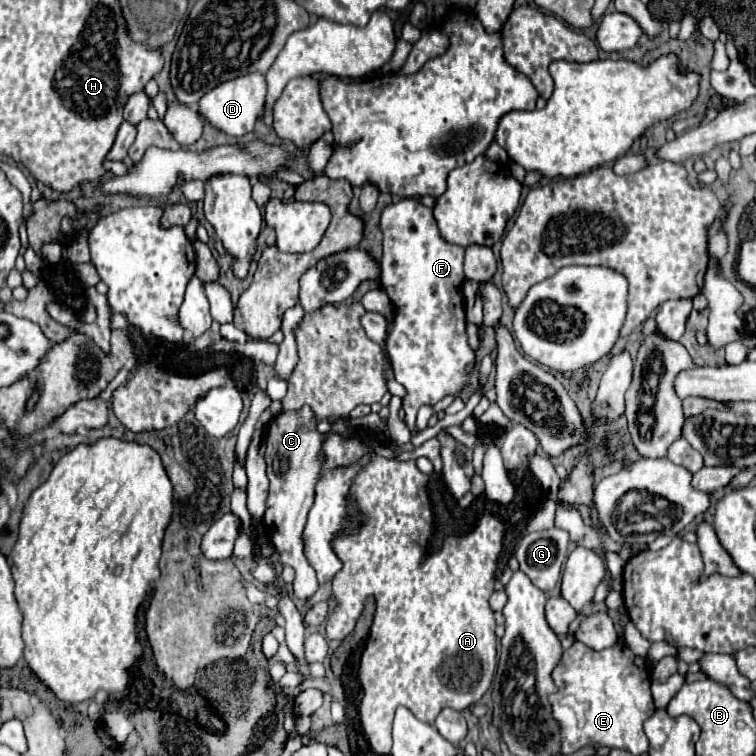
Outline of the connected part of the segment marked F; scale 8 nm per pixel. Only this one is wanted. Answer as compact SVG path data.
M401 199L385 207L381 229L381 287L395 309L387 353L393 363L395 379L407 391L403 397L405 423L413 433L419 407L435 405L445 395L457 395L471 383L467 367L475 365L477 359L465 333L465 307L461 295L465 249L449 245L441 237L433 211L417 199Z

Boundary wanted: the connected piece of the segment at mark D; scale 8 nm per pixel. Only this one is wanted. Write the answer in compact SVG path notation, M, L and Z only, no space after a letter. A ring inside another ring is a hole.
M259 71L235 77L231 81L225 81L221 85L217 85L215 89L211 89L209 93L205 93L201 97L201 101L197 103L197 111L205 115L205 119L209 121L209 125L213 125L215 129L221 129L223 133L231 135L231 137L243 137L247 133L253 131L255 121L263 115L265 111L265 75Z

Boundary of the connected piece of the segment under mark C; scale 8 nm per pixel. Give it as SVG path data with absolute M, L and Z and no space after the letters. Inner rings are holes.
M303 407L299 413L281 413L277 415L271 425L267 427L267 477L269 477L269 491L267 491L267 509L263 515L265 533L271 539L275 551L279 553L277 565L289 565L295 569L295 581L291 585L291 597L295 601L309 601L311 595L317 591L319 583L315 579L315 571L309 565L307 557L303 555L301 533L305 529L307 513L313 505L313 493L321 463L321 441L325 435L317 433L317 421L309 407Z

